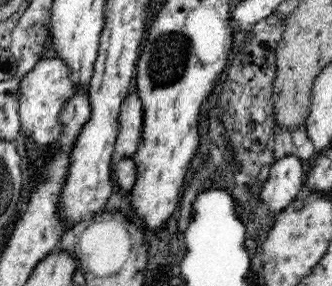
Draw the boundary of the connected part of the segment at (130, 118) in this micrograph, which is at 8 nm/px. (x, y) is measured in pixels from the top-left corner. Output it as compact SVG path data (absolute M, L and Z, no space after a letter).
M135 89L124 98L120 106L120 132L114 142L114 151L126 157L132 157L140 146L142 136L143 110Z

